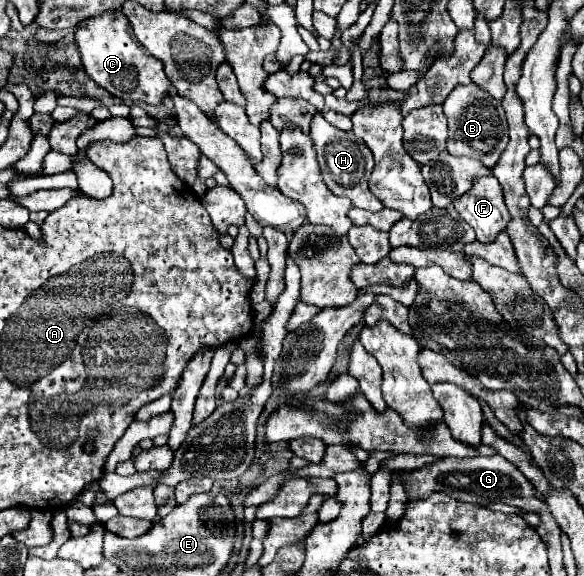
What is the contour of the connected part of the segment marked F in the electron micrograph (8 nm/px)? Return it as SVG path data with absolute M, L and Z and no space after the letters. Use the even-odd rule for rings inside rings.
M494 175L478 177L472 189L454 201L454 207L482 243L492 243L510 221L500 183Z

